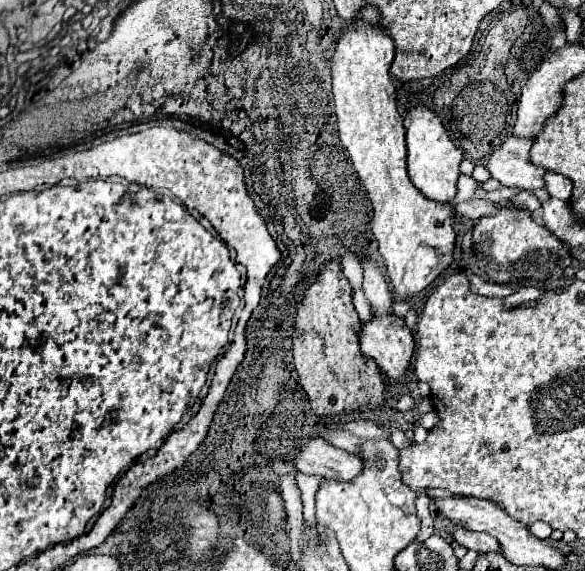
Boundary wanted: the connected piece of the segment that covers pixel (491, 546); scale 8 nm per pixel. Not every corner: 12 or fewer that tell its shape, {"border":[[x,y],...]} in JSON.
{"border":[[456,529],[454,539],[482,553],[500,553],[492,535]]}

